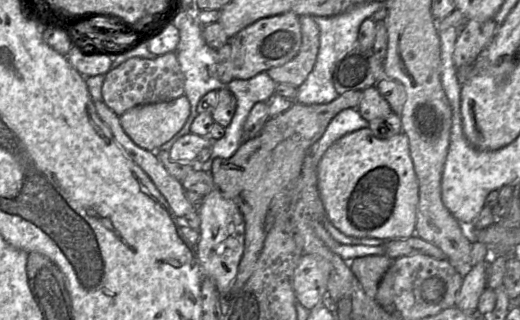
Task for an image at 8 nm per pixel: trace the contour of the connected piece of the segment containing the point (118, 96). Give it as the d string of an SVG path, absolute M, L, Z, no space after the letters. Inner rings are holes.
M175 52L154 59L133 57L110 70L102 85L103 102L118 116L145 104L167 102L184 95L184 75Z

